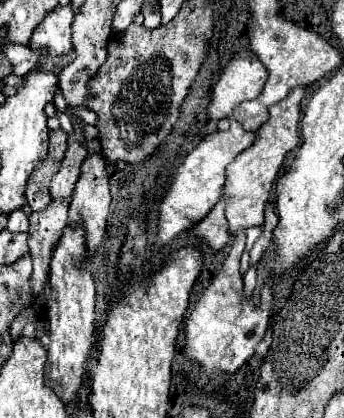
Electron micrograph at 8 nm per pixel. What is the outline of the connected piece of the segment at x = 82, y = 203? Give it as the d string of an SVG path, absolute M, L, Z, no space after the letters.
M95 152L85 158L81 166L81 176L75 184L73 190L73 200L69 206L69 224L83 224L85 226L85 240L89 244L89 254L97 250L97 246L103 240L105 226L107 226L107 216L109 216L109 206L111 206L111 192L109 192L109 170L107 170L107 160L103 152Z

